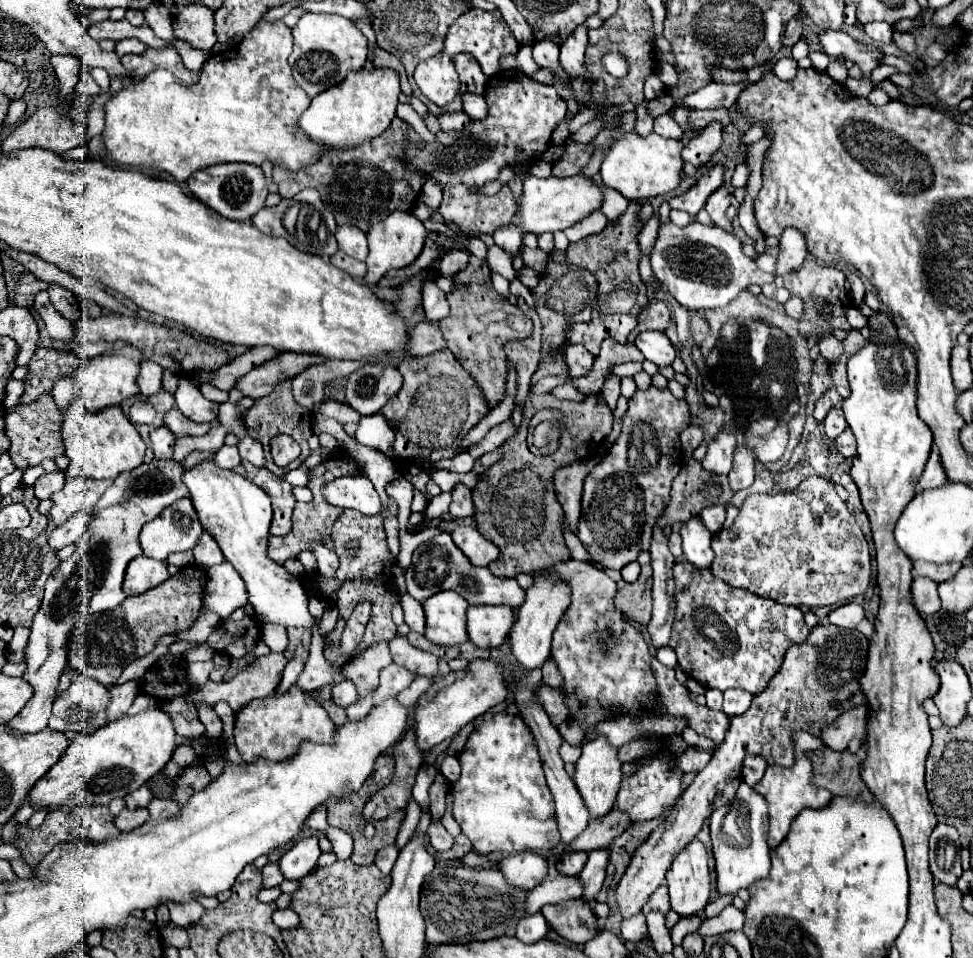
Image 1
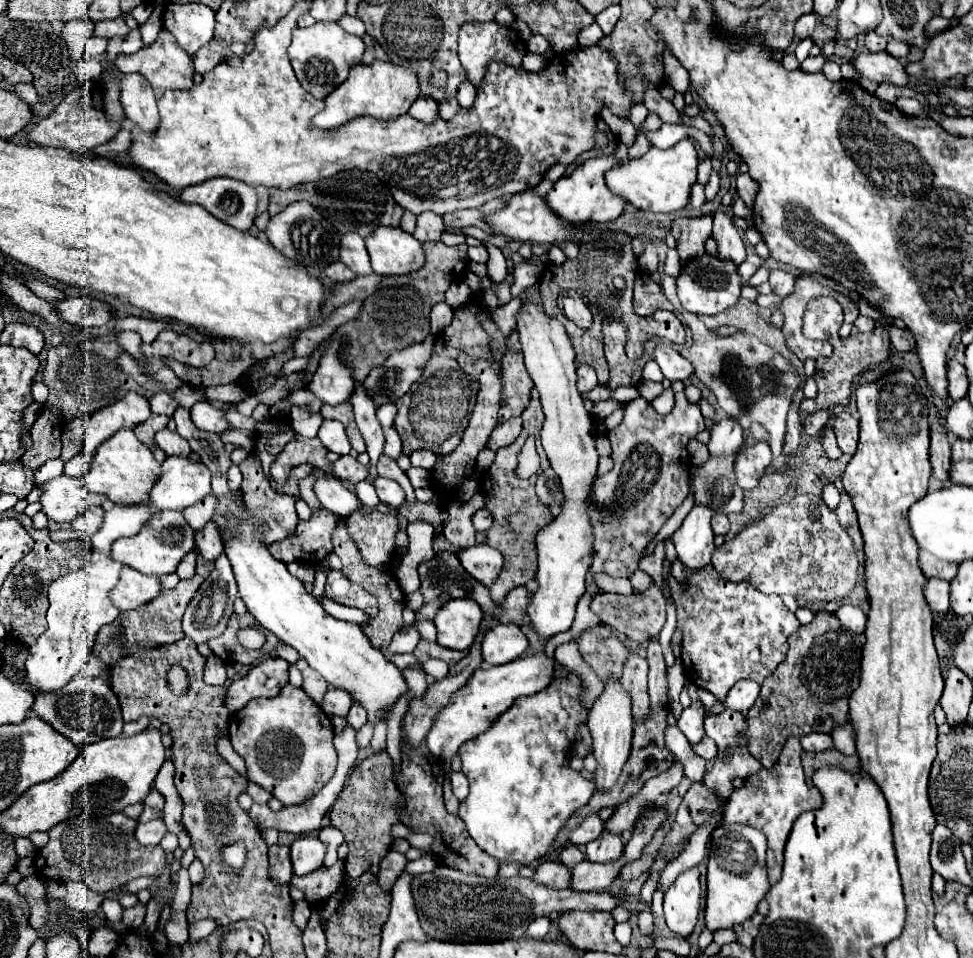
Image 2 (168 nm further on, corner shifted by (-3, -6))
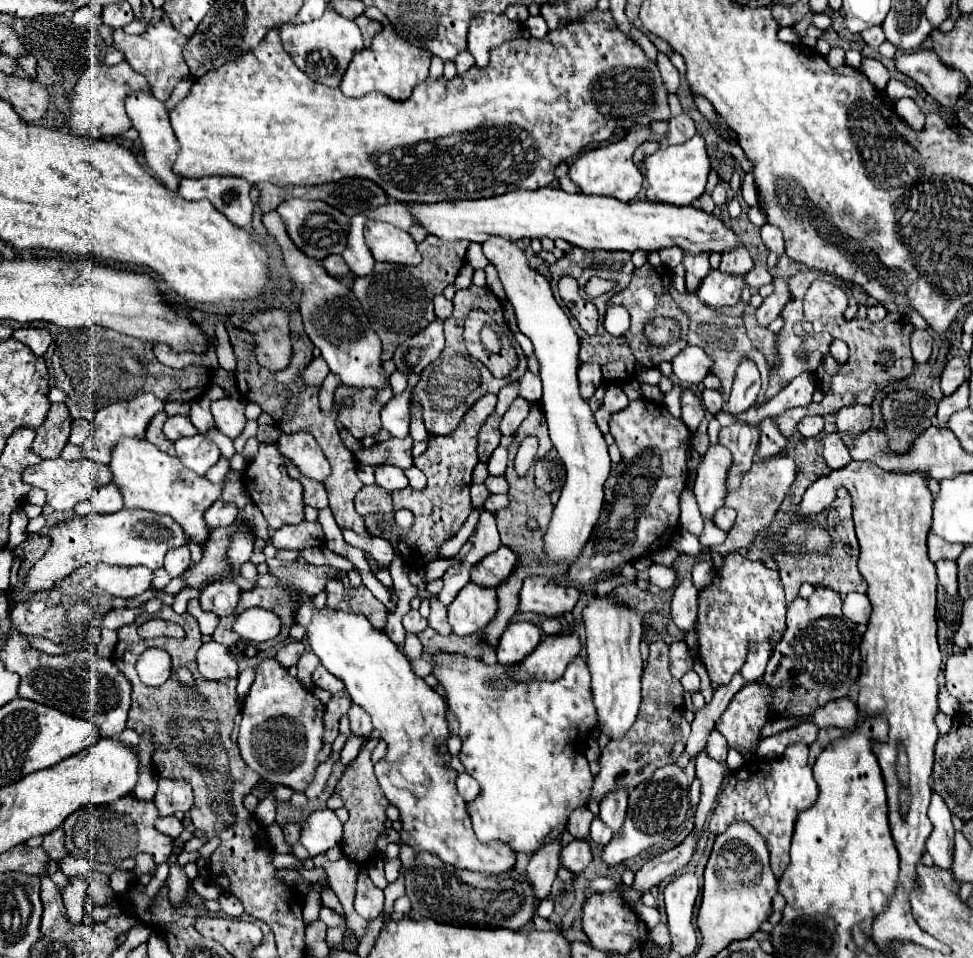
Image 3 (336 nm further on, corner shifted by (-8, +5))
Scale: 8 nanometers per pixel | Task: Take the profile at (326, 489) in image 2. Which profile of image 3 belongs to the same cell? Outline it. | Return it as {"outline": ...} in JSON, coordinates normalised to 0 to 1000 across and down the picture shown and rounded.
{"outline":[[[316,450],[301,454],[289,454],[285,458],[285,469],[293,479],[297,479],[305,492],[318,500],[332,502],[338,496],[338,481],[334,479],[330,467]]]}

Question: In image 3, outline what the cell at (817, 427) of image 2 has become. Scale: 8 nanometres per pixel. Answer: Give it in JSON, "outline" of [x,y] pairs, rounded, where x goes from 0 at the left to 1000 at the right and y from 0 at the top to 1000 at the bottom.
{"outline":[[[825,435],[821,442],[819,442],[819,450],[831,458],[831,456],[840,456],[846,448],[846,435]]]}

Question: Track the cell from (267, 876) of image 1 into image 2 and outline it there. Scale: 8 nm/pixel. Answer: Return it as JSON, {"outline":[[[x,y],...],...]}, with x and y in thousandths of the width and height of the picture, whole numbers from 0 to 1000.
{"outline":[[[280,883],[277,885],[277,916],[284,923],[298,923],[300,919],[300,900],[296,883]]]}

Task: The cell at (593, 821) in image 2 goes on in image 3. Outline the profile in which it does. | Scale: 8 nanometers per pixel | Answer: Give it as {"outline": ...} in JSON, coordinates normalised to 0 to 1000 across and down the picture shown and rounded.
{"outline":[[[616,853],[607,859],[607,878],[609,880],[622,882],[628,878],[628,872],[630,872],[630,867],[626,867],[626,863],[622,863],[622,859]]]}

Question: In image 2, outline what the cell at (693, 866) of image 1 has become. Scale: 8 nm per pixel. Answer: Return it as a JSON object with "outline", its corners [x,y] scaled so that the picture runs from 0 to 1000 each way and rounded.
{"outline":[[[717,904],[701,910],[682,933],[684,967],[707,979],[719,954],[719,908]]]}

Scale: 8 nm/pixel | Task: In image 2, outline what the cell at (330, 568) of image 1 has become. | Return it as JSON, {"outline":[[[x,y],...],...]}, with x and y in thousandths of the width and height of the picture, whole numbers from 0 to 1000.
{"outline":[[[339,595],[337,608],[335,608],[335,620],[356,633],[366,633],[374,637],[378,643],[386,643],[386,624],[382,624],[378,618],[374,618],[370,612],[362,610],[358,603],[354,603],[351,597]]]}

